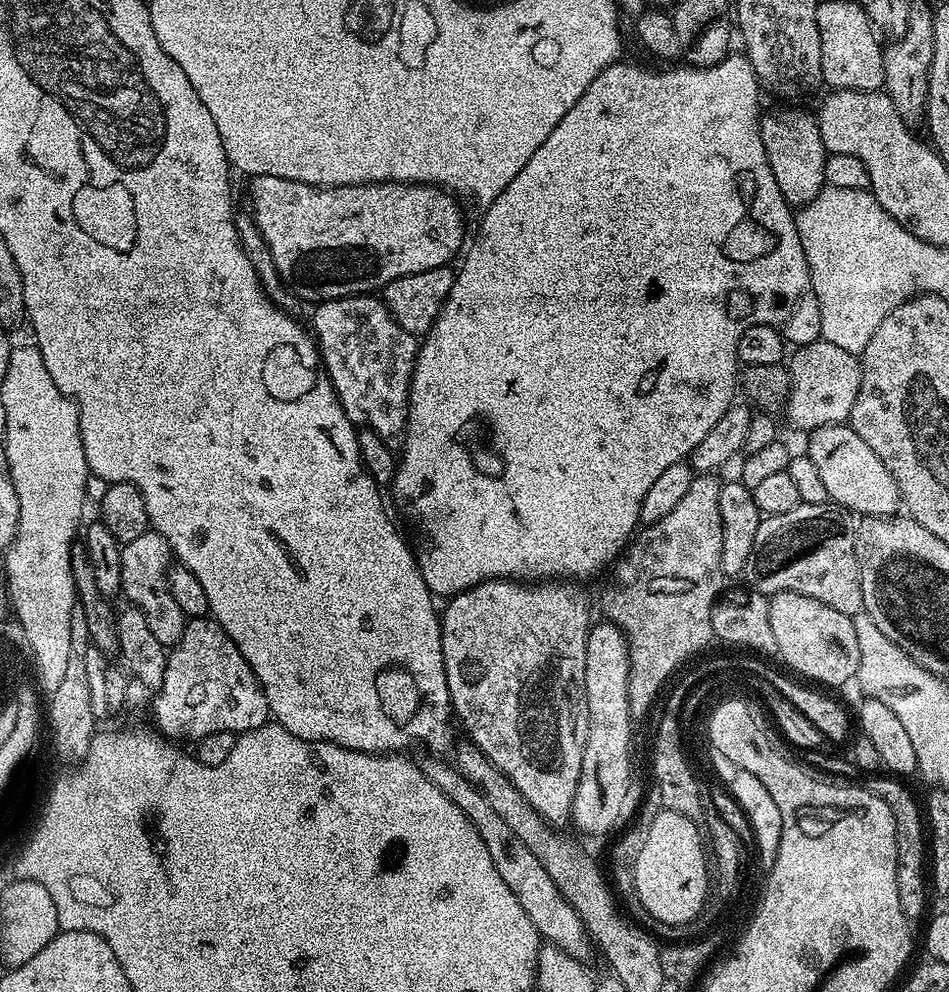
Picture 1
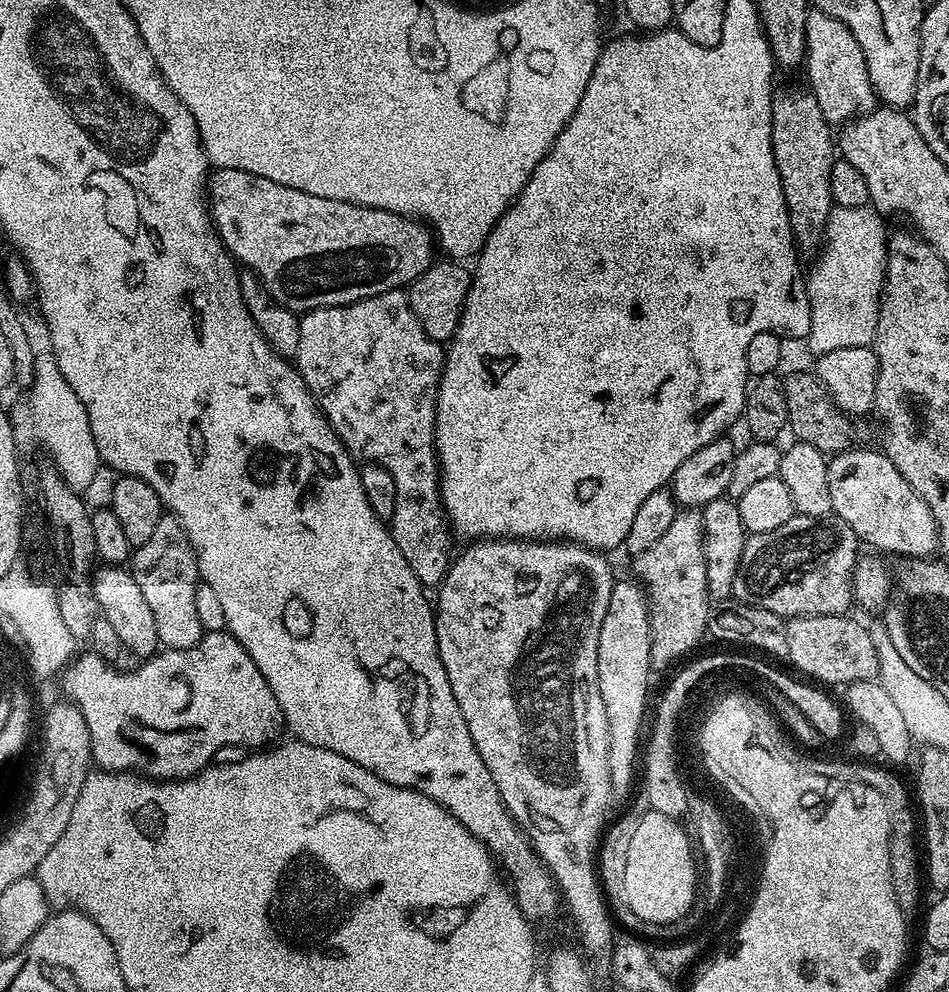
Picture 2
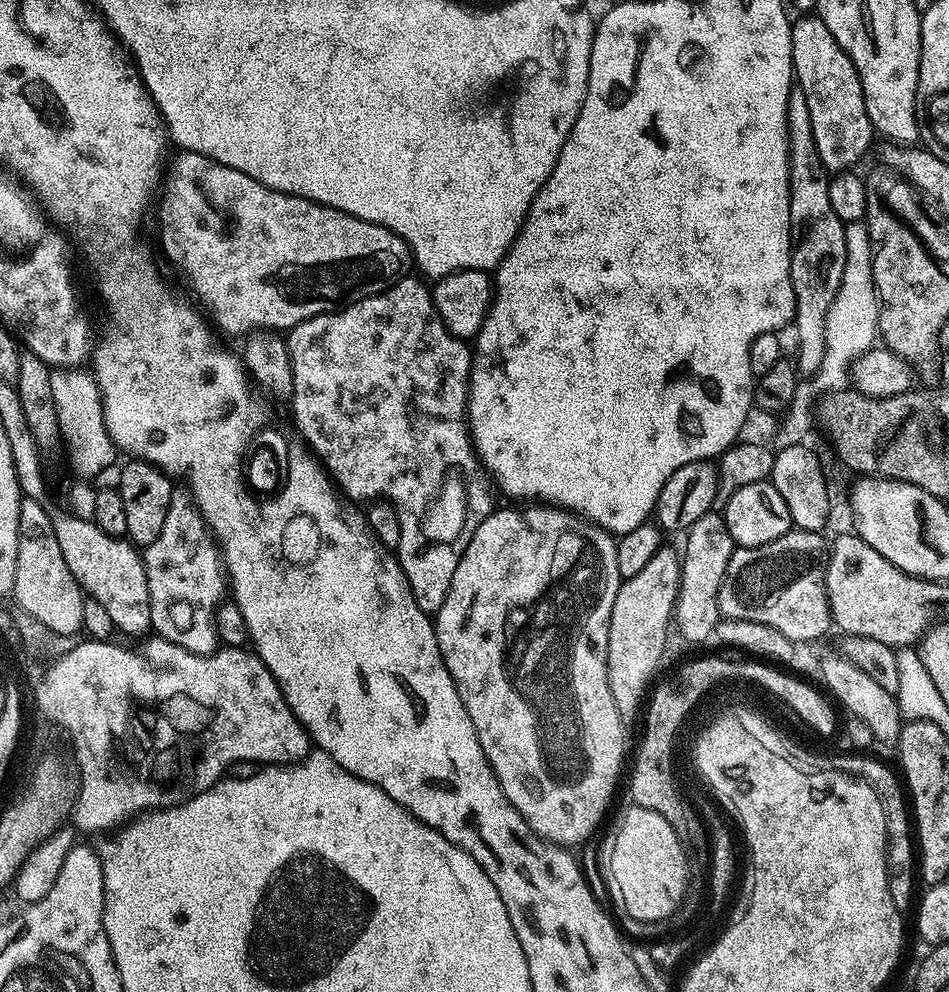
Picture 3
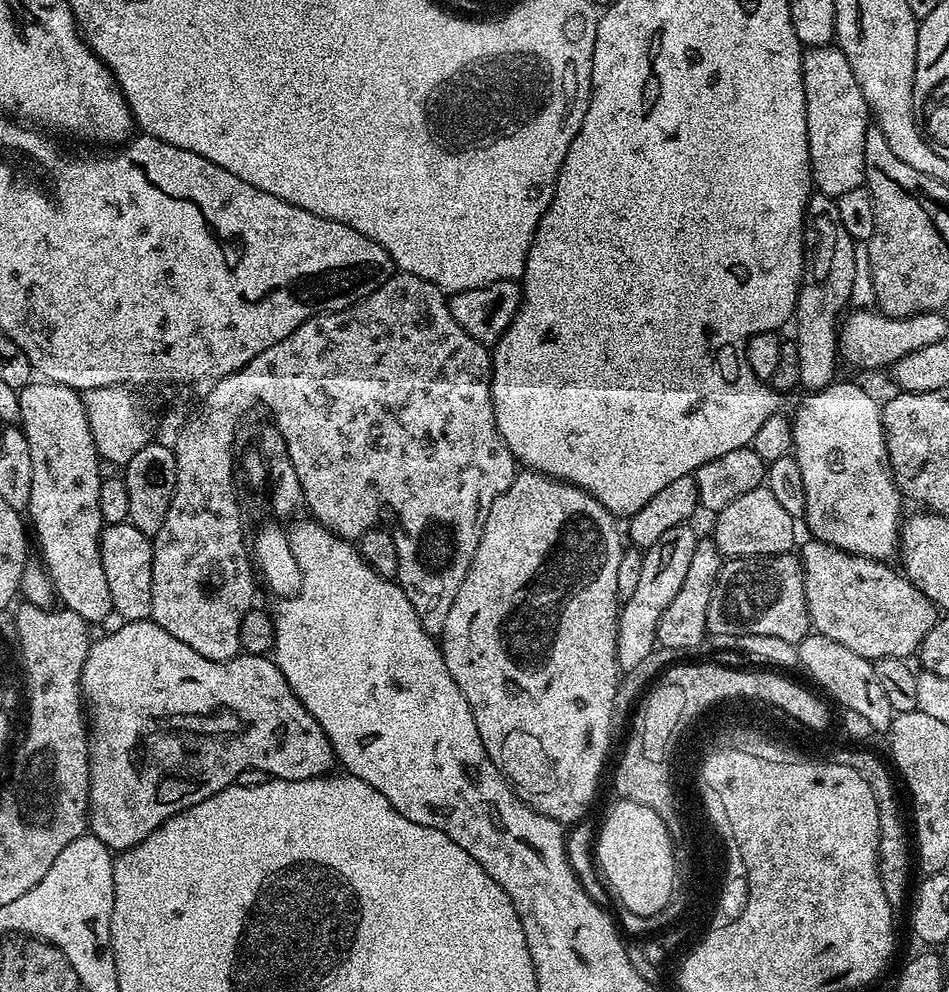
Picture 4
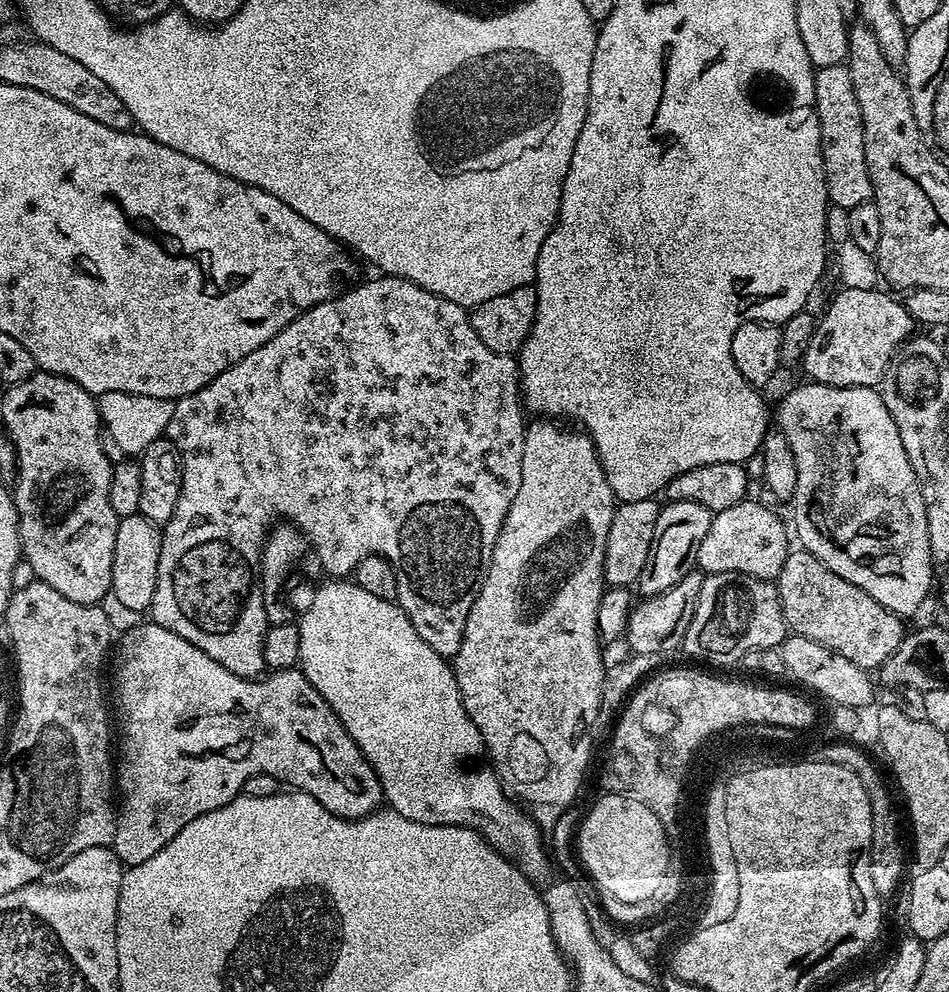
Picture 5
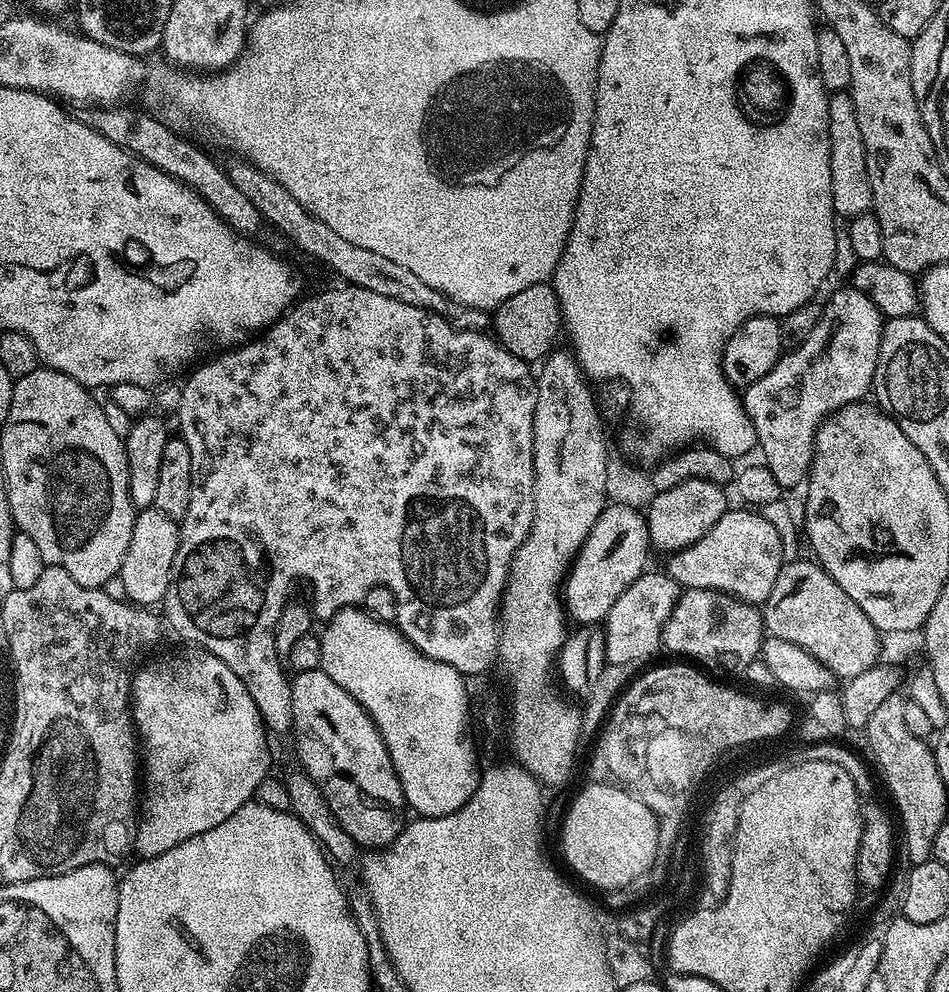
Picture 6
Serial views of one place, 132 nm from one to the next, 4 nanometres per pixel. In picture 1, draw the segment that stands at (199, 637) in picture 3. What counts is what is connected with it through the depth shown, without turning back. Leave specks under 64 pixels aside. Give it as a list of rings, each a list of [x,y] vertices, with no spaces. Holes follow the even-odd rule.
[[[149,530],[143,532],[139,538],[134,538],[134,542],[123,544],[120,557],[122,558],[120,592],[128,599],[125,601],[131,607],[142,610],[142,614],[146,614],[146,622],[150,626],[150,631],[154,633],[154,638],[158,638],[158,642],[165,646],[177,644],[184,633],[186,617],[178,602],[174,602],[174,594],[170,594],[168,585],[168,573],[174,564],[170,542],[166,542],[162,534]]]

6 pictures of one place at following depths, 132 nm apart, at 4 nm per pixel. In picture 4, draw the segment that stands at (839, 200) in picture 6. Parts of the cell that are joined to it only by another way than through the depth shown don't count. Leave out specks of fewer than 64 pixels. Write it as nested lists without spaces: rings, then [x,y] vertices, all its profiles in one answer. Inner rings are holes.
[[[832,44],[804,52],[802,82],[806,94],[806,134],[815,191],[833,198],[865,187],[866,134],[870,127],[868,103],[846,62],[846,54]]]

